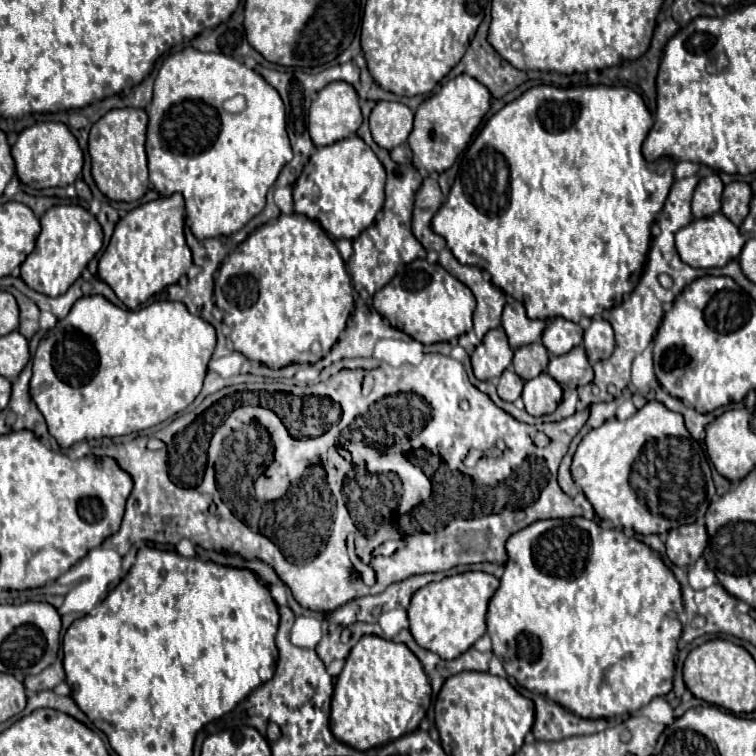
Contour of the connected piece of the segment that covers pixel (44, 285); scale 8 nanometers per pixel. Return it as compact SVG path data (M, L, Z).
M55 205L41 217L41 233L37 237L33 253L21 265L21 279L37 293L59 297L79 279L101 245L101 225L87 209L79 205Z

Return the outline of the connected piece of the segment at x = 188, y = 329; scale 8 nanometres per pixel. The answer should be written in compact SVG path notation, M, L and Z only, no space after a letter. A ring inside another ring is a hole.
M103 295L81 297L65 319L45 333L35 357L31 377L31 399L43 413L49 433L67 449L83 439L129 435L143 431L177 415L199 395L207 363L213 355L217 337L213 325L191 315L183 303L159 301L143 309L121 309Z

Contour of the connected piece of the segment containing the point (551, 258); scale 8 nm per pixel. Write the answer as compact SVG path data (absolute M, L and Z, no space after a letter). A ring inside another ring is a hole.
M551 85L533 87L513 103L505 105L499 113L495 113L477 135L479 139L475 139L473 145L469 145L469 149L463 153L463 157L459 159L459 175L451 187L447 201L433 217L431 227L437 235L441 235L447 241L451 253L457 257L459 263L485 269L487 273L491 273L491 281L501 291L523 301L529 319L565 317L569 321L579 321L583 315L593 319L595 315L601 315L605 309L619 305L623 297L633 291L647 259L647 247L651 241L651 223L655 221L655 213L663 209L669 183L673 183L671 159L659 159L655 163L647 163L647 159L641 155L641 145L651 129L651 123L653 117L647 111L641 95L637 95L629 87L605 87L605 85L569 87L569 89Z

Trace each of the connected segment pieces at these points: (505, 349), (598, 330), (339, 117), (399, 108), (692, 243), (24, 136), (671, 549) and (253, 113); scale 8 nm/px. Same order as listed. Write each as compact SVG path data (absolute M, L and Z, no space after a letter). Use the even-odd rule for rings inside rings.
M503 329L487 331L481 345L471 355L473 371L477 373L477 379L481 379L481 381L499 377L509 367L511 359L513 359L513 349L509 347L507 335Z
M593 319L583 337L583 349L587 351L589 361L595 363L607 359L613 353L613 347L615 347L615 337L609 321Z
M333 81L327 87L323 87L317 93L317 99L311 103L311 109L309 109L309 133L317 147L331 145L331 143L337 143L341 139L349 137L351 133L355 133L359 129L361 121L363 121L363 117L361 117L361 109L359 109L357 91L353 89L353 85L349 85L345 81Z
M379 101L369 117L375 143L387 151L403 145L413 129L413 111L403 103Z
M715 213L707 219L693 219L675 235L675 247L681 261L691 267L701 267L701 269L725 267L729 261L739 257L743 245L745 245L745 235L723 213Z
M35 123L33 127L21 131L17 143L13 145L13 159L21 183L33 189L73 185L83 167L83 151L63 123Z
M697 523L687 527L677 527L675 531L669 531L665 545L667 545L667 557L671 559L673 565L689 567L703 553L707 545L707 531L703 525Z
M187 47L181 53L171 55L159 69L159 75L155 79L155 89L153 89L153 101L151 101L147 113L149 113L149 125L147 125L145 151L147 151L147 161L149 161L149 181L155 187L155 191L163 197L169 197L173 193L181 193L185 197L186 224L191 227L191 231L197 239L213 239L213 237L221 237L221 235L231 235L231 233L239 231L257 213L261 213L265 207L265 197L267 197L269 187L275 183L283 165L293 159L289 137L285 131L285 109L283 109L283 101L279 99L279 93L261 75L257 75L255 71L247 69L237 59L227 57L223 53L203 53L193 47ZM235 95L245 95L245 99L247 99L247 109L239 115L231 115L223 109L223 101L231 99Z

